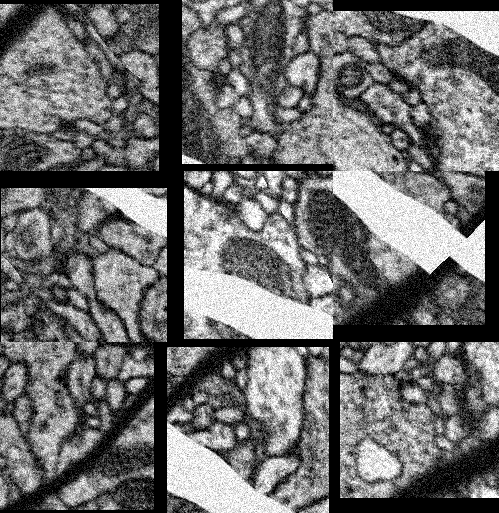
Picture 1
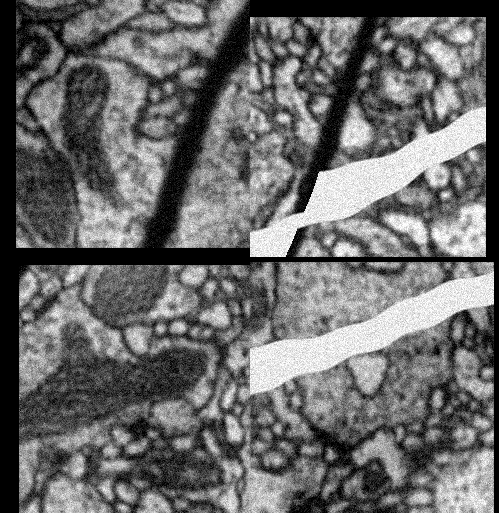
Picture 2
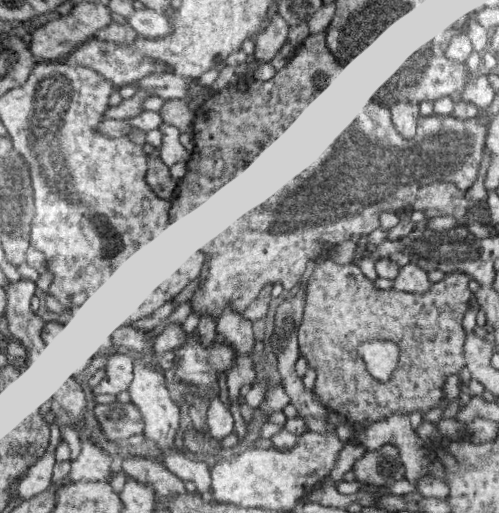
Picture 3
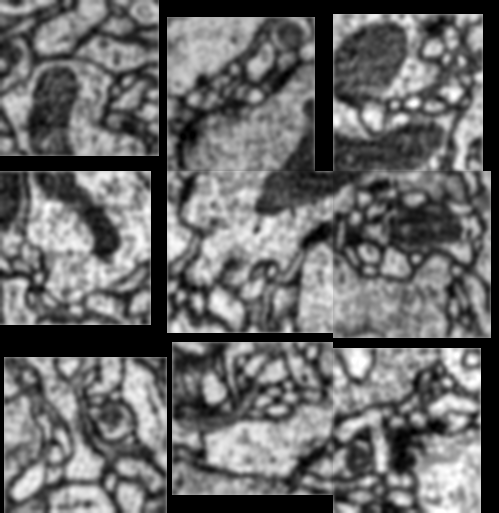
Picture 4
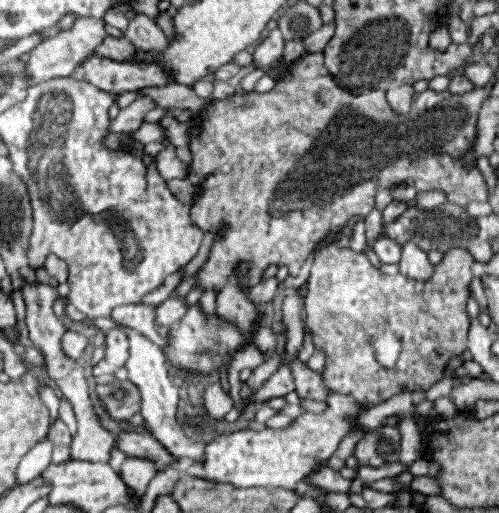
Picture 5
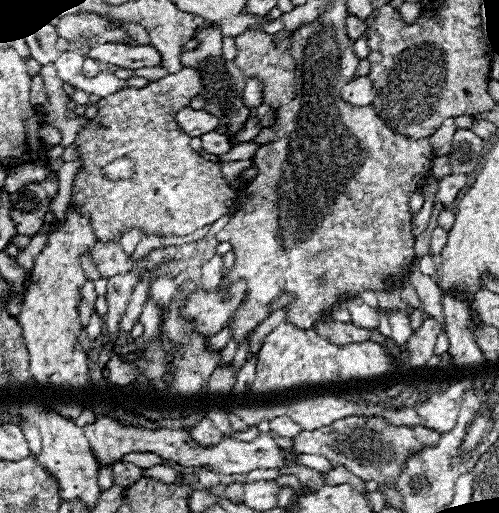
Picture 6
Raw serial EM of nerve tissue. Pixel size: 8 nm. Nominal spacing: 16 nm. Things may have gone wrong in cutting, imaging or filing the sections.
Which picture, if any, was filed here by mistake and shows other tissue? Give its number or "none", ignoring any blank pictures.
none

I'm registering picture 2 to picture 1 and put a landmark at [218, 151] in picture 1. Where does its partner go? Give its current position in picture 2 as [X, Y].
[63, 425]

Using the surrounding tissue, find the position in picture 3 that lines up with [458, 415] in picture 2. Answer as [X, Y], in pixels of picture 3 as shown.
[474, 408]

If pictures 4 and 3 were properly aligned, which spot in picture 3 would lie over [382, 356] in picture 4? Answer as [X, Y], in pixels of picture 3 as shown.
[405, 356]

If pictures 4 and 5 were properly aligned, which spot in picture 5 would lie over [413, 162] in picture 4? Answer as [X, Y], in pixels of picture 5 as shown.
[439, 142]

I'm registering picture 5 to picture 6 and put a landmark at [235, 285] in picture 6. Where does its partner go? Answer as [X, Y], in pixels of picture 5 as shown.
[248, 269]

